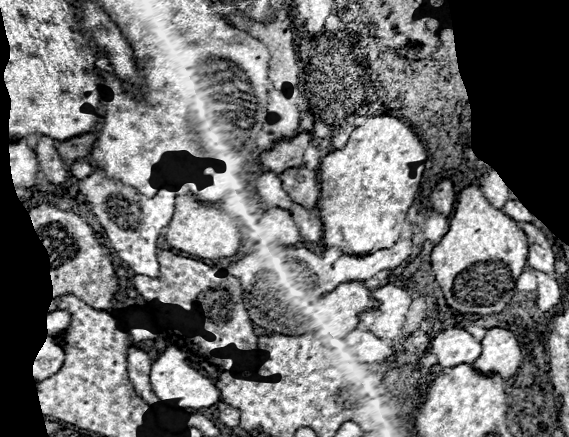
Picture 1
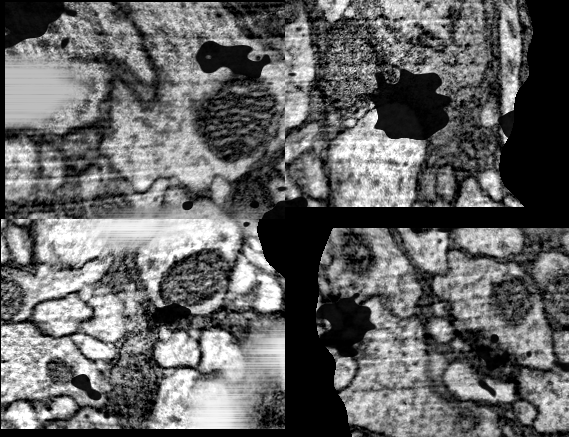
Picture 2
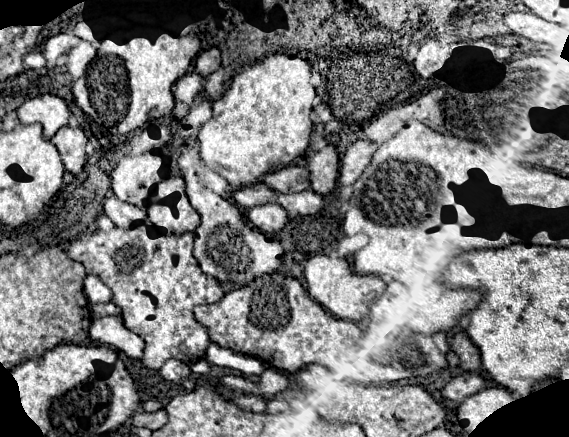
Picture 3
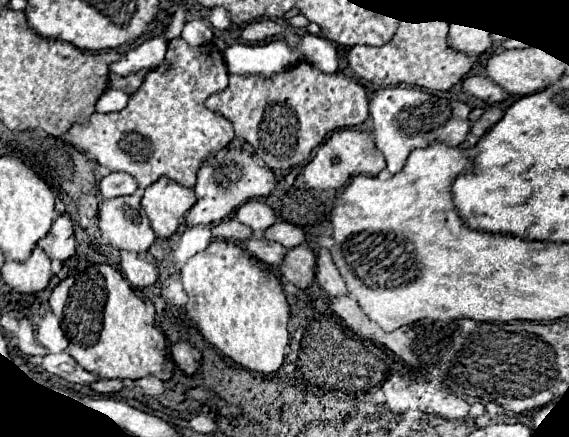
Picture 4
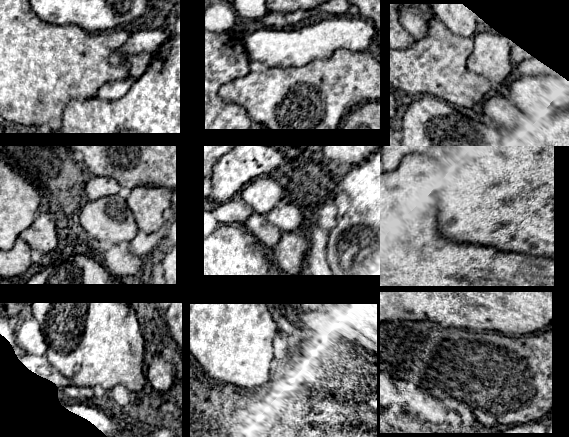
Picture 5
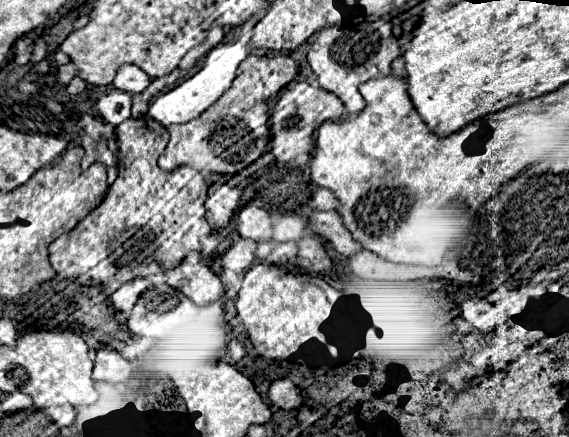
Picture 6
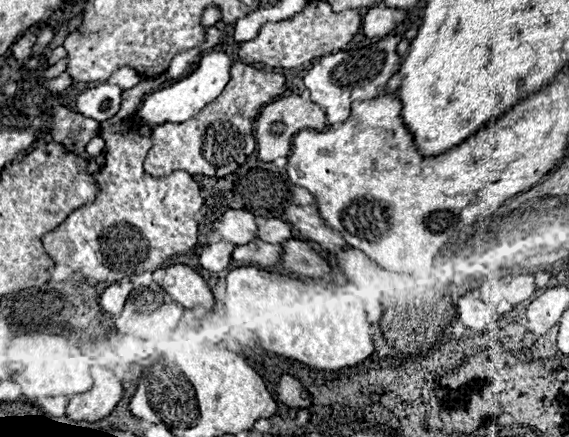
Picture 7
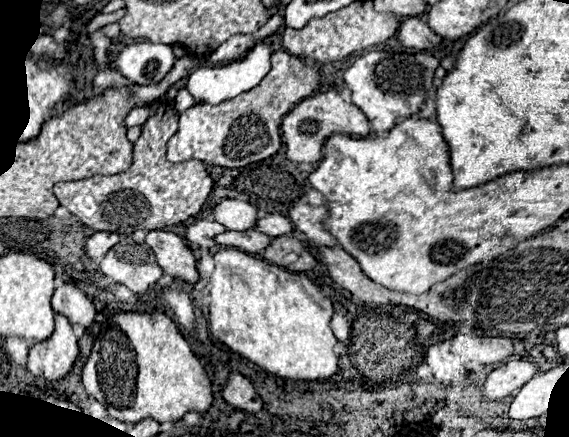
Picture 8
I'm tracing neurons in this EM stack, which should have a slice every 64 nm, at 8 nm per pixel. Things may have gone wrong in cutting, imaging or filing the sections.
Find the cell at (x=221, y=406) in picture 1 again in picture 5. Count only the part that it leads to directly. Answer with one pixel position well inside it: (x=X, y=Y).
(x=217, y=18)

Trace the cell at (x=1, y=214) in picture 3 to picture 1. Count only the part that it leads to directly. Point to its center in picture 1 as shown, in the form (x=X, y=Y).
(x=463, y=421)

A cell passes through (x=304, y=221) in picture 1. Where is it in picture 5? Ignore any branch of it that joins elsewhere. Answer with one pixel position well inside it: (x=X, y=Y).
(x=229, y=212)

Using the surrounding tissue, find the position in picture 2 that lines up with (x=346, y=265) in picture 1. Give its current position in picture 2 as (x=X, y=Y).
(x=54, y=281)

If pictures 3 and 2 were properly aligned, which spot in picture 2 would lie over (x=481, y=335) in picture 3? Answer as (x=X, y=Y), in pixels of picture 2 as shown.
(x=85, y=120)

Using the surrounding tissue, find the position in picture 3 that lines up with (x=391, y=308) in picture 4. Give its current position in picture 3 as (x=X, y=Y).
(x=412, y=140)

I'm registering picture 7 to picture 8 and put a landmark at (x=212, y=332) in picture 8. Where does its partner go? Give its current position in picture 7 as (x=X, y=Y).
(x=258, y=342)

